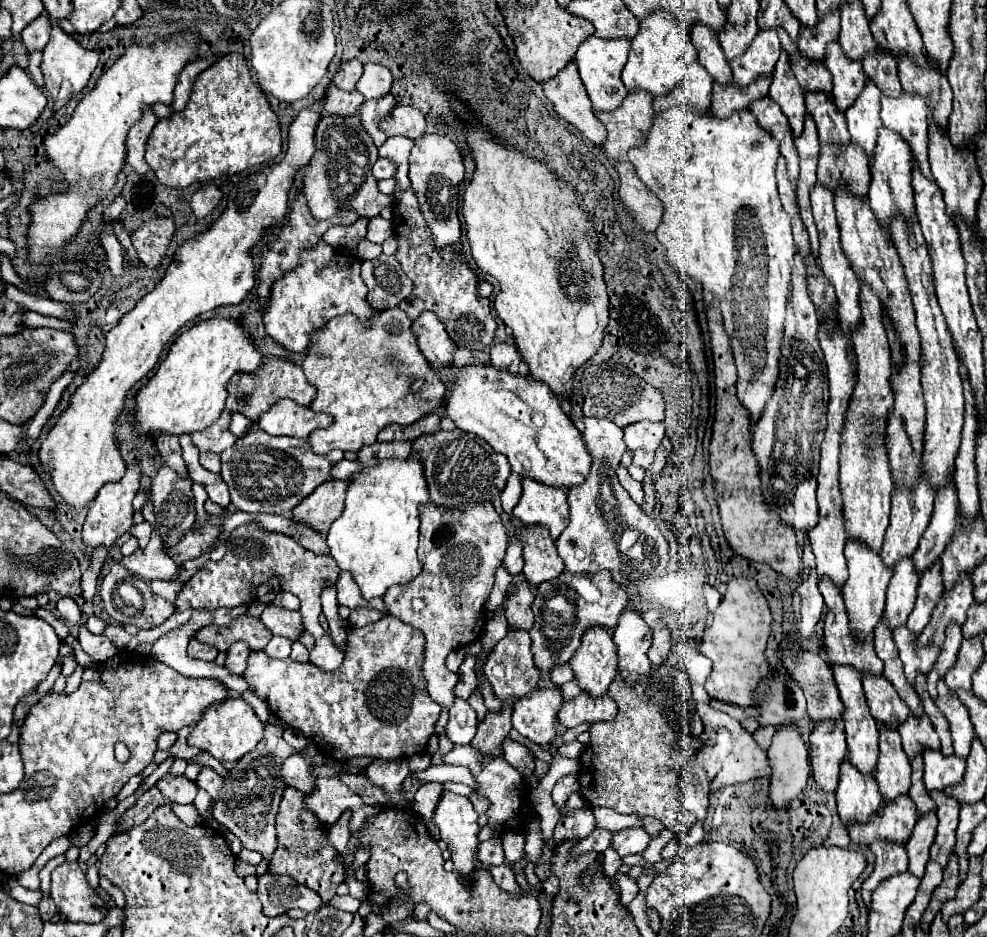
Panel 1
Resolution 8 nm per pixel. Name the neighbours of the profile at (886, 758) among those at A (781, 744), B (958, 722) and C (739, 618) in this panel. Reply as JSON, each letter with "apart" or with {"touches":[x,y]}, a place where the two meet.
{"A":"apart","B":"apart","C":"apart"}

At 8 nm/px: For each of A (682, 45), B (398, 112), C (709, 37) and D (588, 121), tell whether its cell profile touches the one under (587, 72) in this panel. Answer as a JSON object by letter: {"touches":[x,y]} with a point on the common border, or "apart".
{"A":{"touches":[623,67]},"B":"apart","C":"apart","D":{"touches":[584,87]}}

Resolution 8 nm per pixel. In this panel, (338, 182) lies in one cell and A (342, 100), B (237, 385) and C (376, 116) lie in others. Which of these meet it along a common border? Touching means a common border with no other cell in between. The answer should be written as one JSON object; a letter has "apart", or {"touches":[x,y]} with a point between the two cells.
{"A":{"touches":[342,116]},"B":"apart","C":{"touches":[367,133]}}

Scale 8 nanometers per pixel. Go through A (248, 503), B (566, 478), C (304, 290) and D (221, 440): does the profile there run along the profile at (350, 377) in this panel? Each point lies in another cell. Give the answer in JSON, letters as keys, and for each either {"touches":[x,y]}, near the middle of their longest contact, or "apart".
{"A":{"touches":[321,453]},"B":{"touches":[439,377]},"C":{"touches":[341,315]},"D":"apart"}

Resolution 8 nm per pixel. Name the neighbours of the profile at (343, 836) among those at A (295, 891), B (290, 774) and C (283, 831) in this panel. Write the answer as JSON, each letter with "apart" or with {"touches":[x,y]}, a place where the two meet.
{"A":"apart","B":"apart","C":{"touches":[328,842]}}

